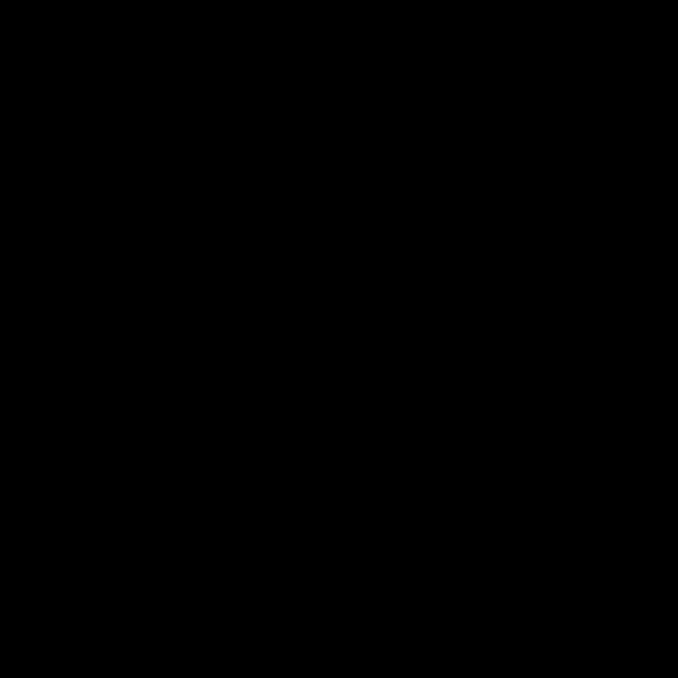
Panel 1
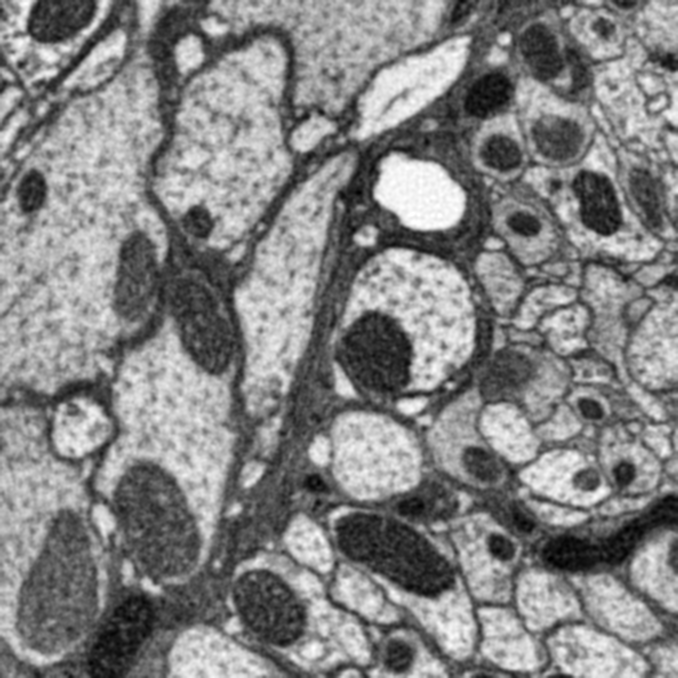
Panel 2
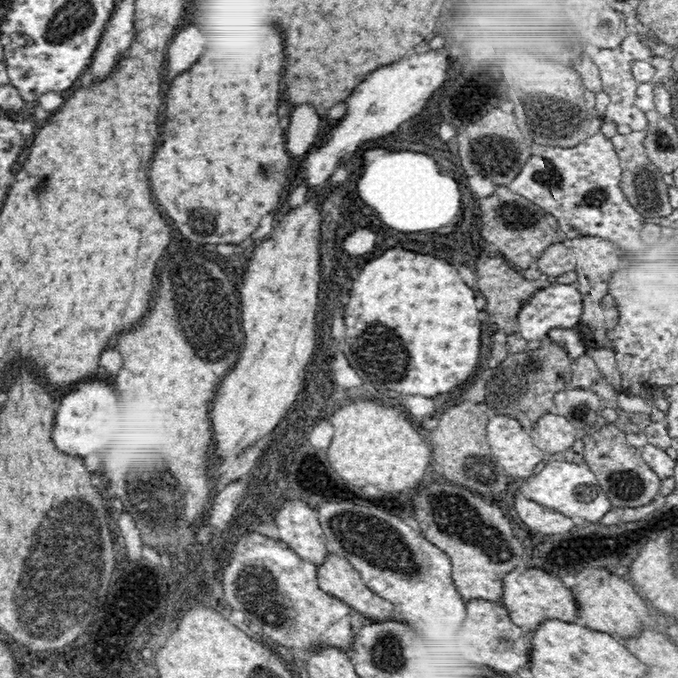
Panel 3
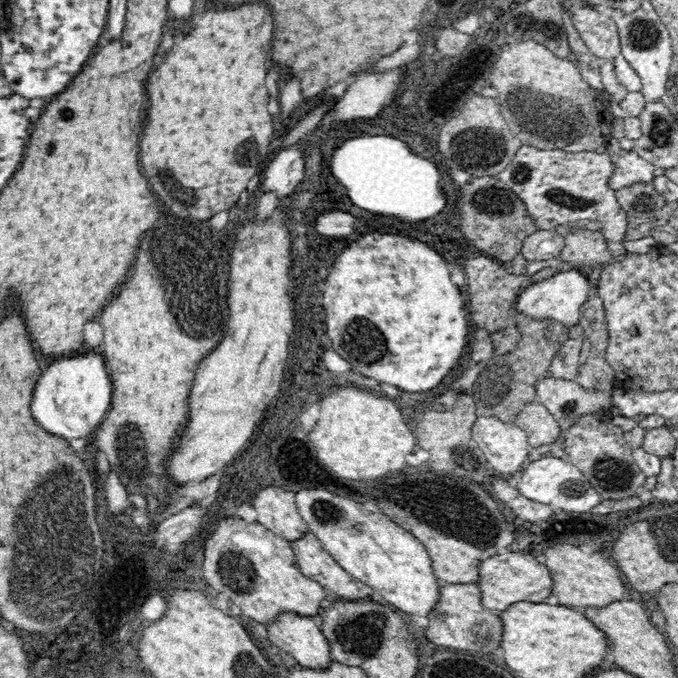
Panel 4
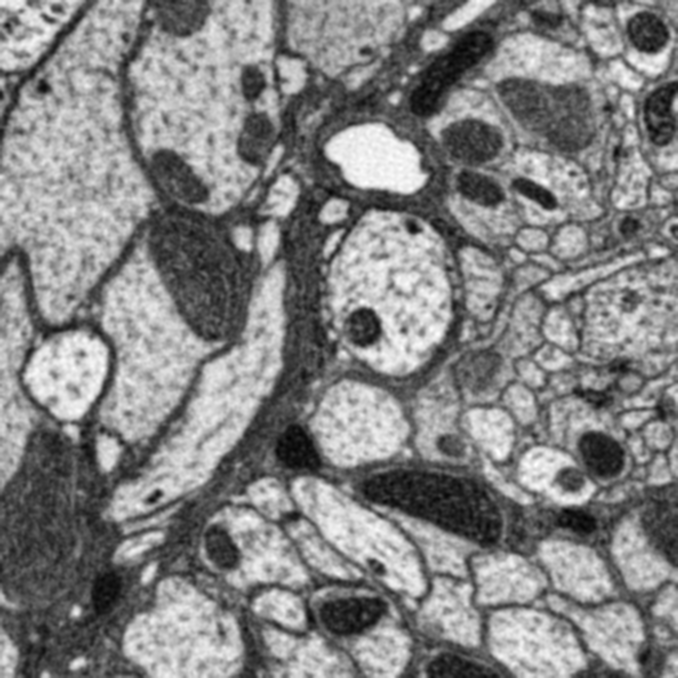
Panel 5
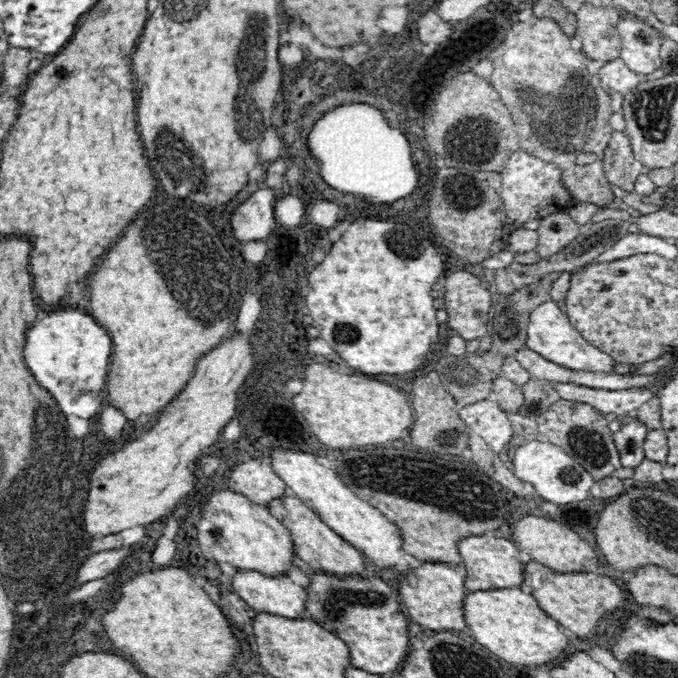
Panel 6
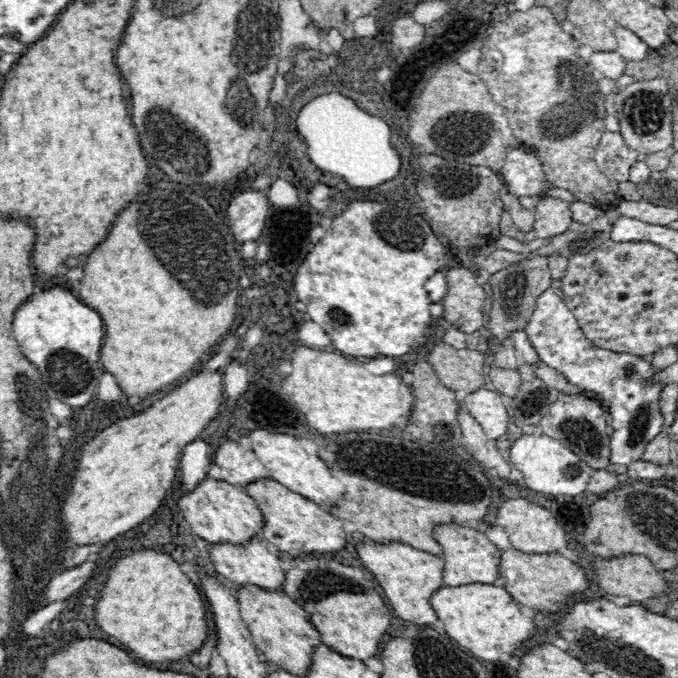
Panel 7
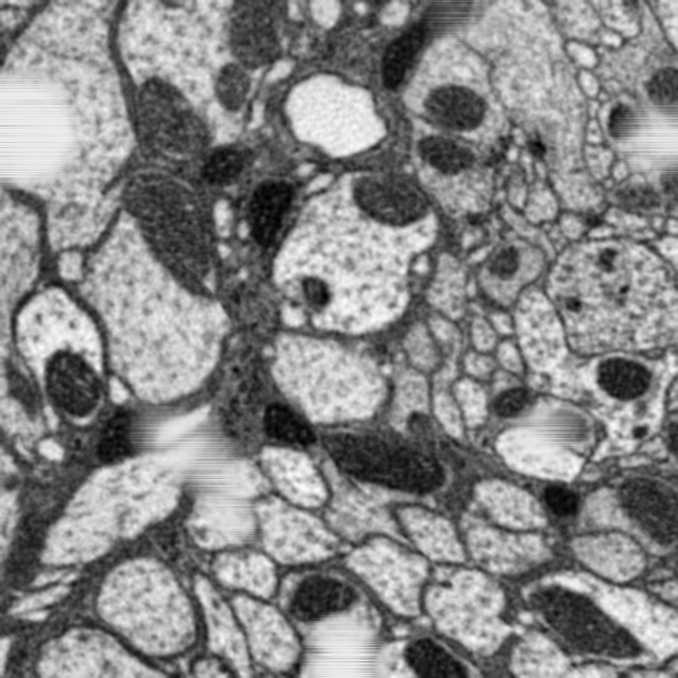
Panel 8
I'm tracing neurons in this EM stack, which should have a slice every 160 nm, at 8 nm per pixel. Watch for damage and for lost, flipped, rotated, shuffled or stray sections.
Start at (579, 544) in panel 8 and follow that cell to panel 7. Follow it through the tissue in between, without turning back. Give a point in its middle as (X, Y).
(632, 578)

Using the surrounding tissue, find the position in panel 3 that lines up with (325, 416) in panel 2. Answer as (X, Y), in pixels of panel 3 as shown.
(329, 418)

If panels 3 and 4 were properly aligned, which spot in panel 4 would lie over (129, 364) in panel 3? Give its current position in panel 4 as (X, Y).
(118, 356)

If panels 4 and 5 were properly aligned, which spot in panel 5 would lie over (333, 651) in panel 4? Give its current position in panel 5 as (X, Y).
(339, 645)

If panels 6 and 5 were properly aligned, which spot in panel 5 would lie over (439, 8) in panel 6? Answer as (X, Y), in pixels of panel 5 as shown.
(426, 18)

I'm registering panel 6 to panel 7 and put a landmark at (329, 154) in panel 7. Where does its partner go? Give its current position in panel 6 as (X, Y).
(329, 156)

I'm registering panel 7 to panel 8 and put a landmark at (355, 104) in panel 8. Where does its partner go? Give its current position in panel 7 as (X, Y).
(355, 120)

